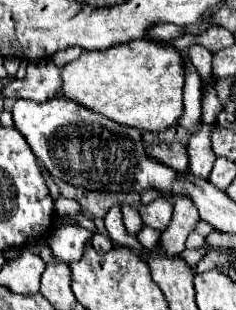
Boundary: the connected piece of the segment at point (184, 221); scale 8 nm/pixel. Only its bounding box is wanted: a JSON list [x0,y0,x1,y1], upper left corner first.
[159,197,198,256]

